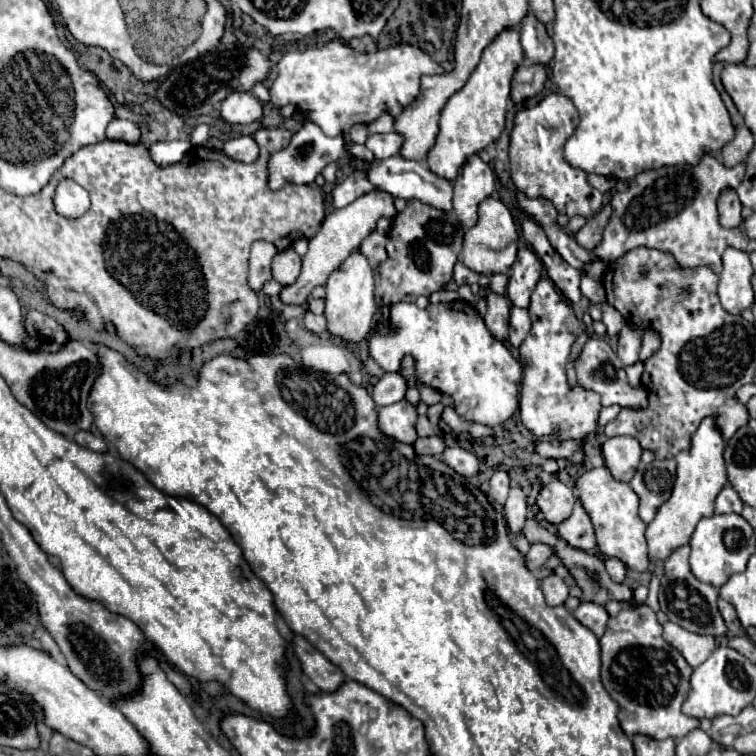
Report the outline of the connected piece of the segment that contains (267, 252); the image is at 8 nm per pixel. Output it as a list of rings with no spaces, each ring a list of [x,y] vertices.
[[[258,240],[252,244],[252,252],[250,252],[250,272],[248,272],[248,286],[258,292],[264,282],[268,282],[272,278],[270,274],[270,262],[276,254],[276,248],[264,240]]]

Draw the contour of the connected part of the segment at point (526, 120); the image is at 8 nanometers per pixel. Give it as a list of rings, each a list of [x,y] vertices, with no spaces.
[[[560,92],[548,94],[532,108],[518,110],[518,114],[514,118],[514,128],[510,134],[510,174],[512,174],[512,182],[516,184],[516,188],[522,194],[526,194],[528,198],[538,198],[538,196],[548,198],[556,206],[558,212],[564,212],[568,216],[580,214],[584,218],[590,218],[592,214],[596,214],[602,208],[602,192],[588,184],[584,170],[574,168],[564,158],[564,144],[566,144],[568,136],[572,136],[572,132],[576,130],[576,124],[578,124],[578,110],[572,104],[572,100]]]

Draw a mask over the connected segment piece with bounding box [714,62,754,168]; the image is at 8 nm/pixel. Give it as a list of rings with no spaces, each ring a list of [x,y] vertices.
[[[716,62],[716,64],[714,64],[714,86],[716,86],[716,90],[720,92],[720,96],[722,96],[724,104],[726,104],[726,108],[728,108],[728,112],[730,112],[730,116],[732,116],[732,124],[734,124],[734,128],[736,128],[736,138],[734,138],[732,142],[728,142],[728,144],[722,148],[724,166],[732,168],[732,166],[736,166],[736,164],[740,164],[740,162],[746,160],[746,156],[748,156],[750,150],[754,148],[754,136],[752,136],[752,132],[748,130],[748,126],[744,124],[744,118],[742,118],[742,114],[736,110],[732,98],[726,94],[726,90],[724,90],[722,84],[720,84],[720,72],[722,72],[722,68],[724,68],[724,62]]]

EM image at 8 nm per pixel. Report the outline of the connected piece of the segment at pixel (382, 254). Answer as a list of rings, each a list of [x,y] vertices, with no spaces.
[[[376,230],[362,242],[362,246],[358,248],[370,262],[372,268],[376,268],[380,262],[386,260],[386,250],[384,250],[384,236],[378,234]]]

